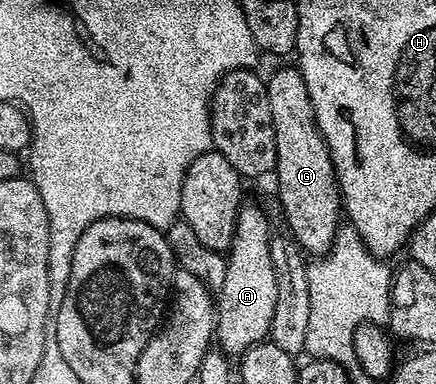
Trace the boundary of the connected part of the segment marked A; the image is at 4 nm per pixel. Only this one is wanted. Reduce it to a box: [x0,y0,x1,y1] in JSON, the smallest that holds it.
[216,204,276,355]

